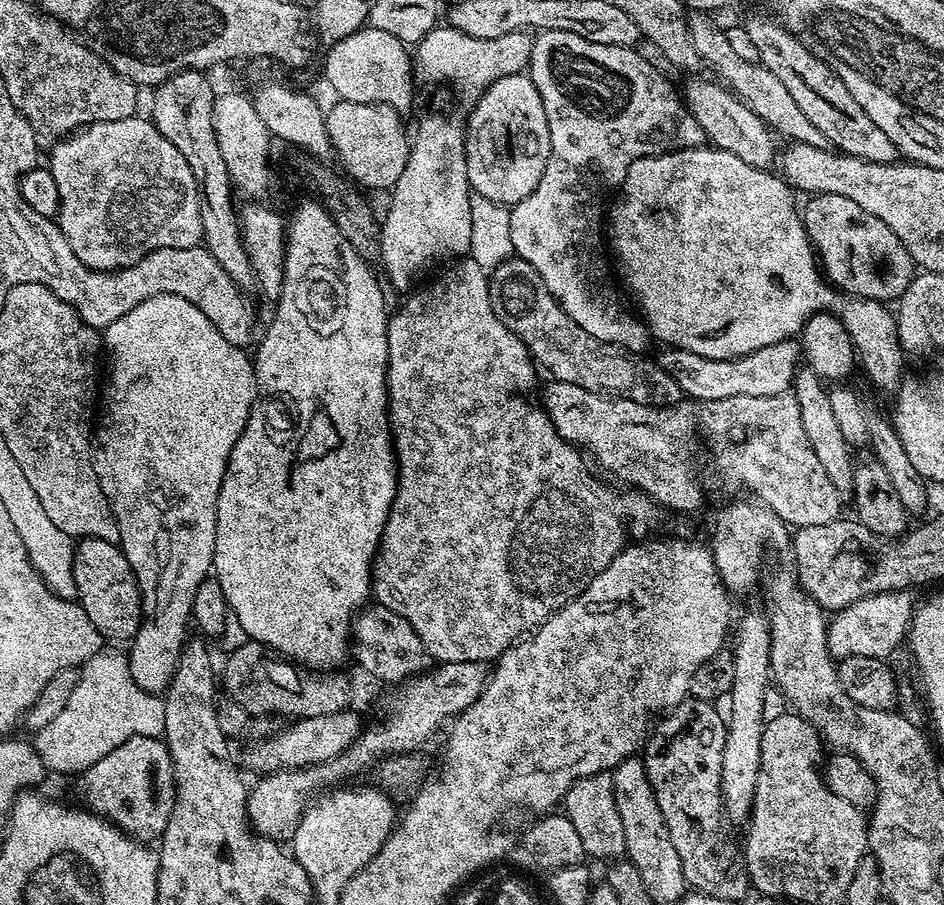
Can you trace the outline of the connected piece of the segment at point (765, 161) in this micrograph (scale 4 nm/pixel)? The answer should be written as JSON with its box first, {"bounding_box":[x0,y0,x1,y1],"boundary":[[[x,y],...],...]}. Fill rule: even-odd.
{"bounding_box":[682,76,778,169],"boundary":[[[696,76],[693,80],[686,81],[684,88],[682,84],[682,99],[688,105],[688,111],[696,119],[698,126],[702,126],[705,139],[713,147],[724,149],[727,153],[742,158],[742,162],[750,166],[771,169],[778,156],[778,140],[773,130],[733,91],[721,83],[715,83]]]}

